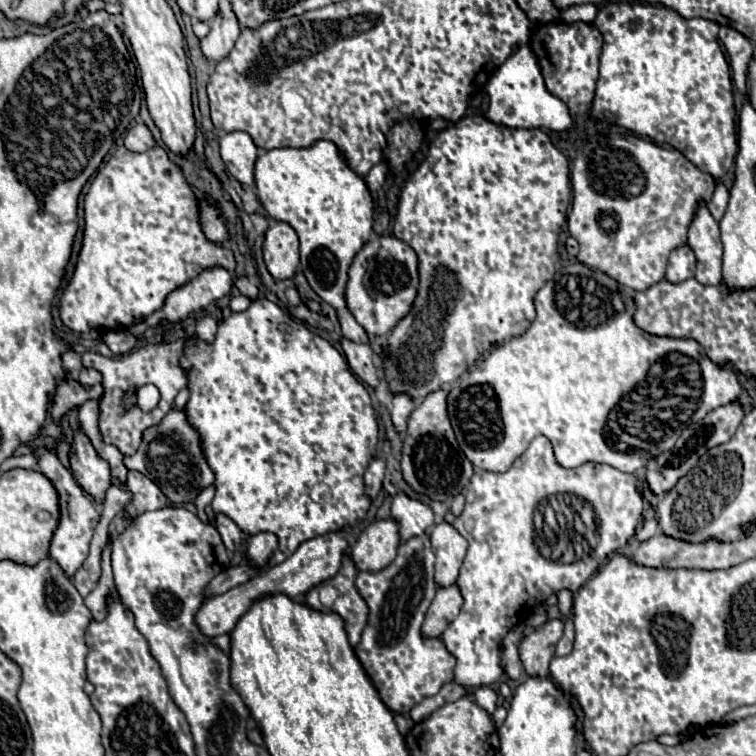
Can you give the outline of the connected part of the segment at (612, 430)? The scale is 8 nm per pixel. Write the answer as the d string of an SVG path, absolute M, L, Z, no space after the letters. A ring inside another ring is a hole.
M576 262L576 264L570 264L570 266L564 266L552 280L548 280L544 284L544 288L536 294L534 298L534 304L536 304L536 320L532 322L532 326L526 330L526 334L522 334L520 338L512 338L510 342L506 342L506 346L498 346L490 352L490 356L482 362L482 370L478 370L478 366L468 372L458 386L450 388L450 394L448 394L448 414L450 414L450 422L452 422L452 428L456 432L456 440L462 448L462 452L466 454L466 458L482 468L482 470L488 470L488 472L504 472L508 470L514 460L528 448L528 444L544 434L552 446L554 446L554 454L556 454L556 460L560 466L564 468L576 468L576 466L582 466L584 462L602 462L602 464L608 464L608 466L614 466L622 472L636 472L644 466L640 464L648 464L650 458L658 456L662 450L662 446L668 442L668 446L672 446L676 442L676 438L680 436L680 432L692 424L692 416L694 416L694 422L702 420L710 410L714 410L716 406L722 406L722 404L728 404L728 402L734 402L738 400L738 396L742 394L742 386L736 378L736 372L732 368L730 362L726 364L714 364L706 350L692 338L684 340L684 338L668 338L668 336L654 336L654 334L648 334L644 330L640 330L636 324L634 324L634 312L636 312L636 304L634 304L634 298L630 296L630 292L626 292L624 286L620 286L616 280L612 280L608 274L600 272L594 274L588 266ZM494 398L496 398L496 404L498 404L498 414L500 418L494 418Z

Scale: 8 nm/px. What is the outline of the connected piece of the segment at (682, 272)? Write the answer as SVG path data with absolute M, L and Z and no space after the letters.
M680 246L674 248L670 258L668 258L668 268L666 268L666 280L668 282L684 282L694 276L696 268L696 256L690 246Z

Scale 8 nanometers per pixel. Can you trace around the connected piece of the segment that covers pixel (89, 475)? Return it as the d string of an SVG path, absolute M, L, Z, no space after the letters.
M78 432L74 438L70 466L84 492L90 494L96 502L104 502L104 494L110 488L110 466L96 454L84 432Z

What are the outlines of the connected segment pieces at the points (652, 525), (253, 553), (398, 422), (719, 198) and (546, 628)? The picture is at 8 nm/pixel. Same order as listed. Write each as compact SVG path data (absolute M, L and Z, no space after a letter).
M650 518L650 520L646 520L646 522L644 522L642 530L638 530L638 532L636 532L636 538L638 538L638 540L648 540L648 538L656 536L658 532L660 532L658 520L656 520L656 518Z
M262 532L262 534L250 536L250 540L248 540L250 562L256 566L264 566L264 562L268 562L268 558L274 554L276 546L278 546L278 538L272 532Z
M394 394L392 396L392 422L398 432L406 430L406 420L412 414L416 402L408 394Z
M718 182L716 184L716 190L712 194L712 200L708 204L710 212L716 212L716 220L720 220L724 216L724 210L726 210L726 204L728 204L728 198L730 198L730 190L724 182Z
M554 618L542 626L538 626L534 632L524 636L520 644L520 660L528 674L544 674L548 676L550 660L554 658L556 642L560 640L564 630L564 622Z

